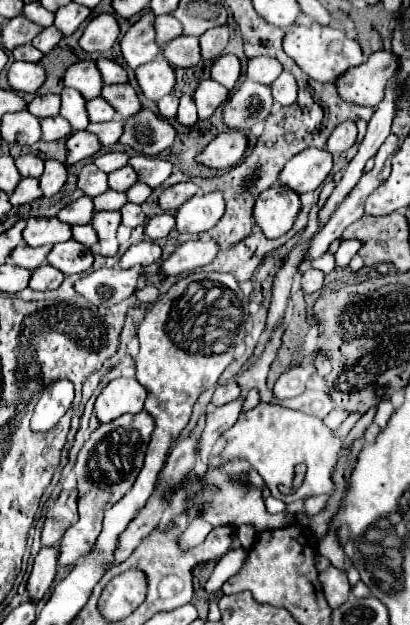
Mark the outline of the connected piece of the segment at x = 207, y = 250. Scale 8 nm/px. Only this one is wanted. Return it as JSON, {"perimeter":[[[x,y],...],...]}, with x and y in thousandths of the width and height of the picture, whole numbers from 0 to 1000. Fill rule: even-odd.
{"perimeter":[[[471,384],[446,387],[427,397],[427,403],[393,422],[393,435],[407,442],[432,442],[446,435],[480,432],[490,426],[505,426],[524,410],[534,397],[520,390],[520,384]]]}

